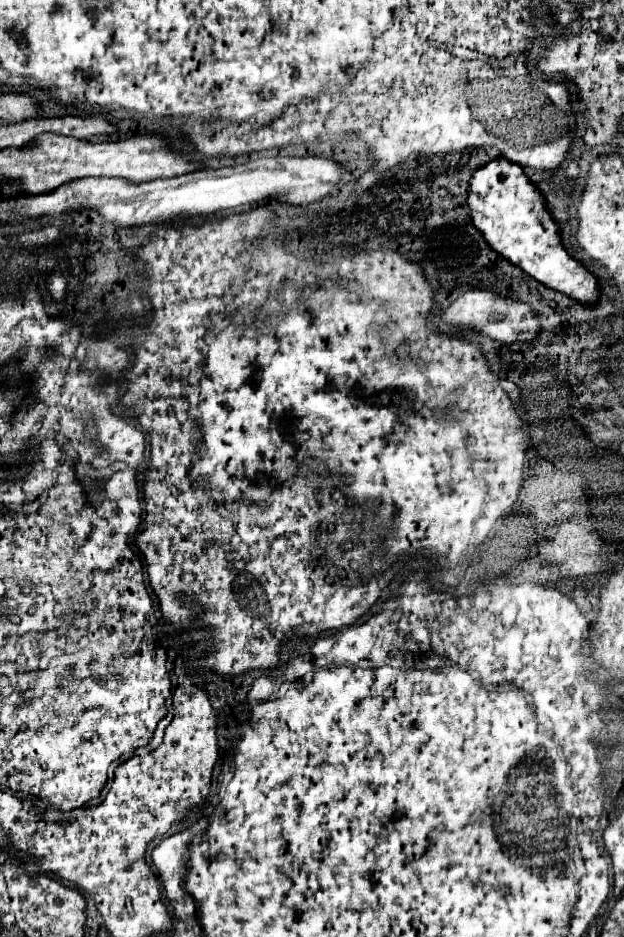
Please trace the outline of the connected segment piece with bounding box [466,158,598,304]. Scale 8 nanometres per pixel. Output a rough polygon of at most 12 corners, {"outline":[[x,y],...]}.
{"outline":[[496,158],[466,206],[488,246],[582,304],[596,278],[562,248],[542,194]]}

